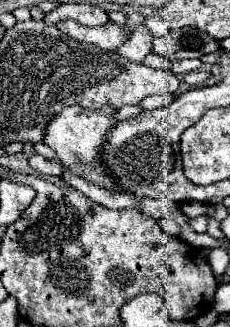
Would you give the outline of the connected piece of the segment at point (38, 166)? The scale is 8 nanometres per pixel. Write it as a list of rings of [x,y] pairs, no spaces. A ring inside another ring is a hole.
[[[40,154],[30,156],[28,162],[30,162],[30,166],[32,166],[36,172],[40,172],[40,174],[50,174],[50,176],[60,176],[60,174],[62,174],[62,166],[60,166],[58,162],[52,162],[52,160],[48,160],[48,158],[40,156]]]

